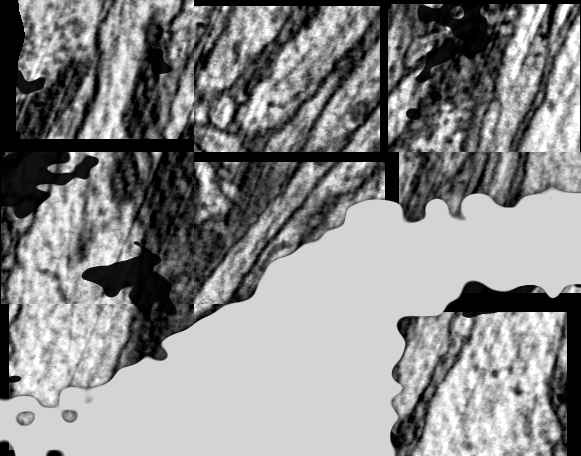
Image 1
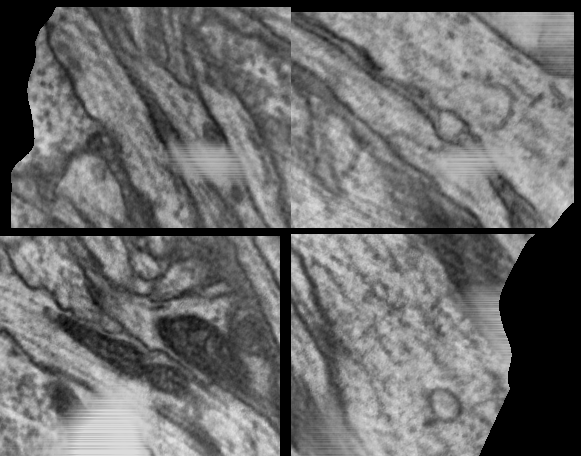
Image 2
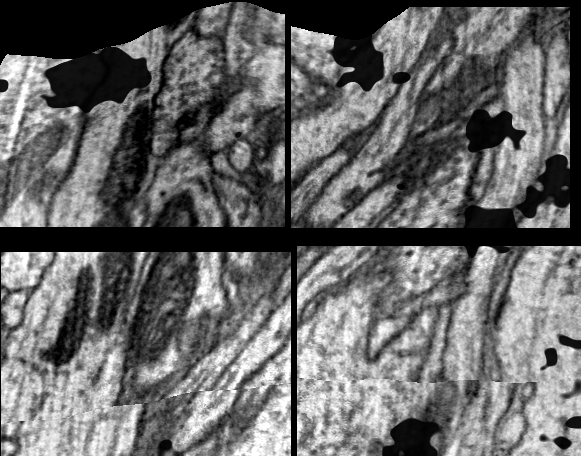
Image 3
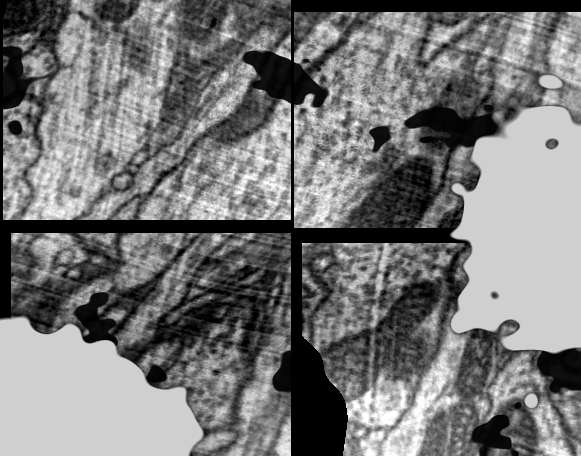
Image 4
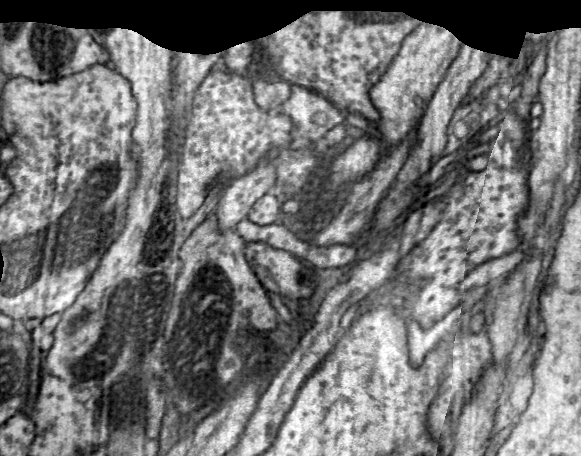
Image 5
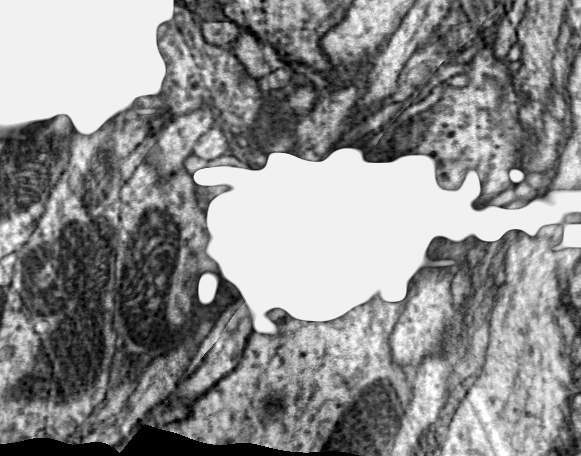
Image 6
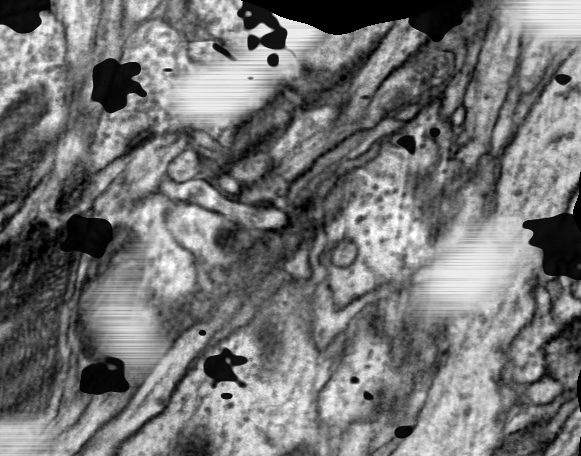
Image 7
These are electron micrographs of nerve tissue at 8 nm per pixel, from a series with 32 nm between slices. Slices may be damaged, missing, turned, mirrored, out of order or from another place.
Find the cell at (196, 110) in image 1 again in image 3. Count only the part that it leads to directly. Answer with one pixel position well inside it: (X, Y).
(220, 161)

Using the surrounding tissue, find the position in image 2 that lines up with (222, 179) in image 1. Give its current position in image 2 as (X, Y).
(199, 295)

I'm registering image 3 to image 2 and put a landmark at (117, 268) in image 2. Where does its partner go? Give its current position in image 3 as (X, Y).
(225, 129)

